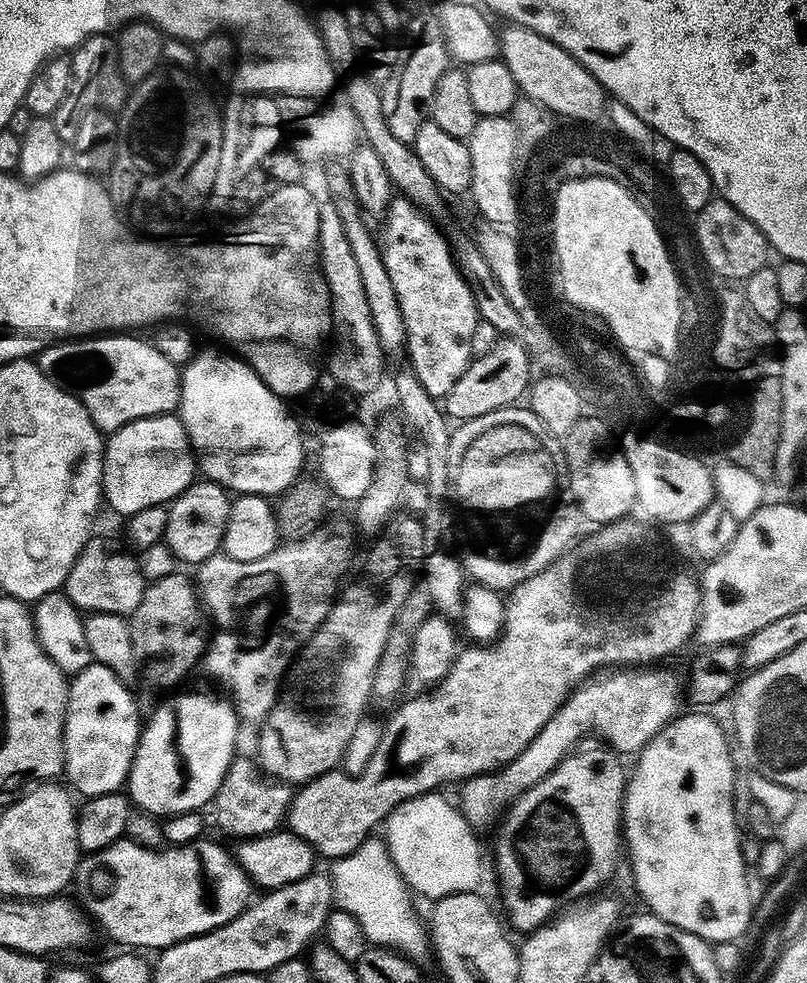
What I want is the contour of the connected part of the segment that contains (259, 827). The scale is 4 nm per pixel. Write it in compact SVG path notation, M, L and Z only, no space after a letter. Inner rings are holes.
M237 758L214 801L216 824L226 835L233 836L236 842L272 836L285 827L293 799L293 789L269 778L255 759Z

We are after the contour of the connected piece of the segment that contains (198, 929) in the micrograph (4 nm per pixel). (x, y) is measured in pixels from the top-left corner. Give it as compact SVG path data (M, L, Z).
M125 838L106 850L89 855L81 863L78 872L84 876L83 907L93 921L112 940L117 940L128 950L156 948L163 950L178 942L186 942L195 936L210 934L242 915L253 903L254 885L244 873L239 859L232 856L211 838L196 841L194 844L172 846L169 852L159 852L144 844L135 844L132 838Z

